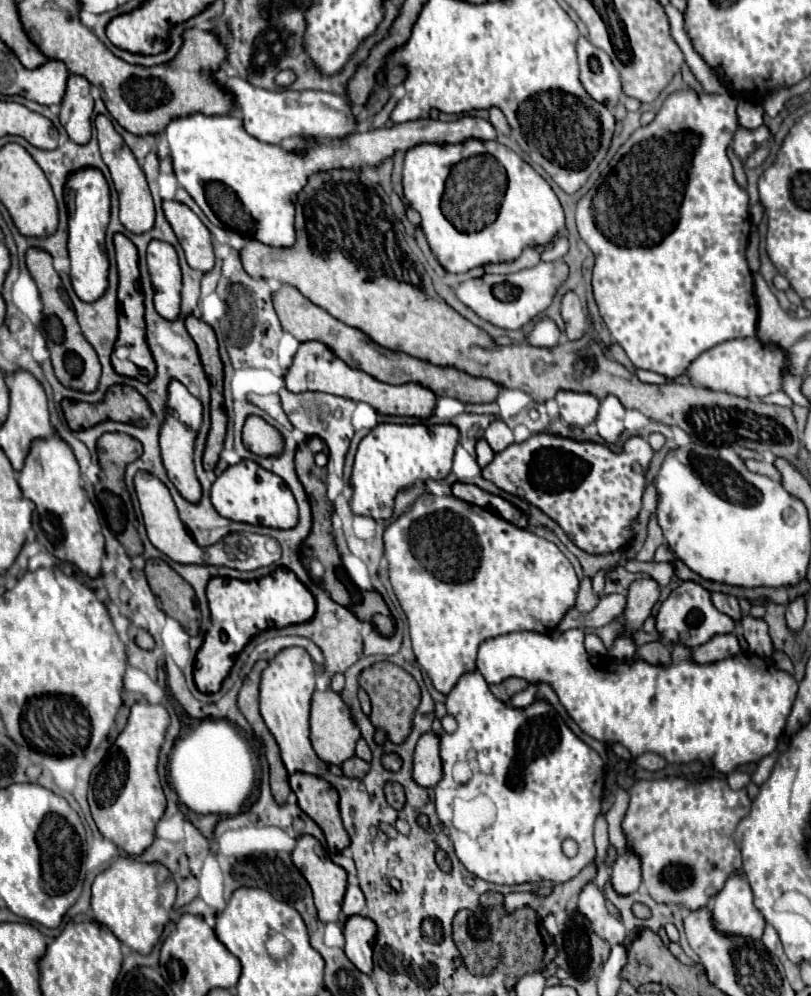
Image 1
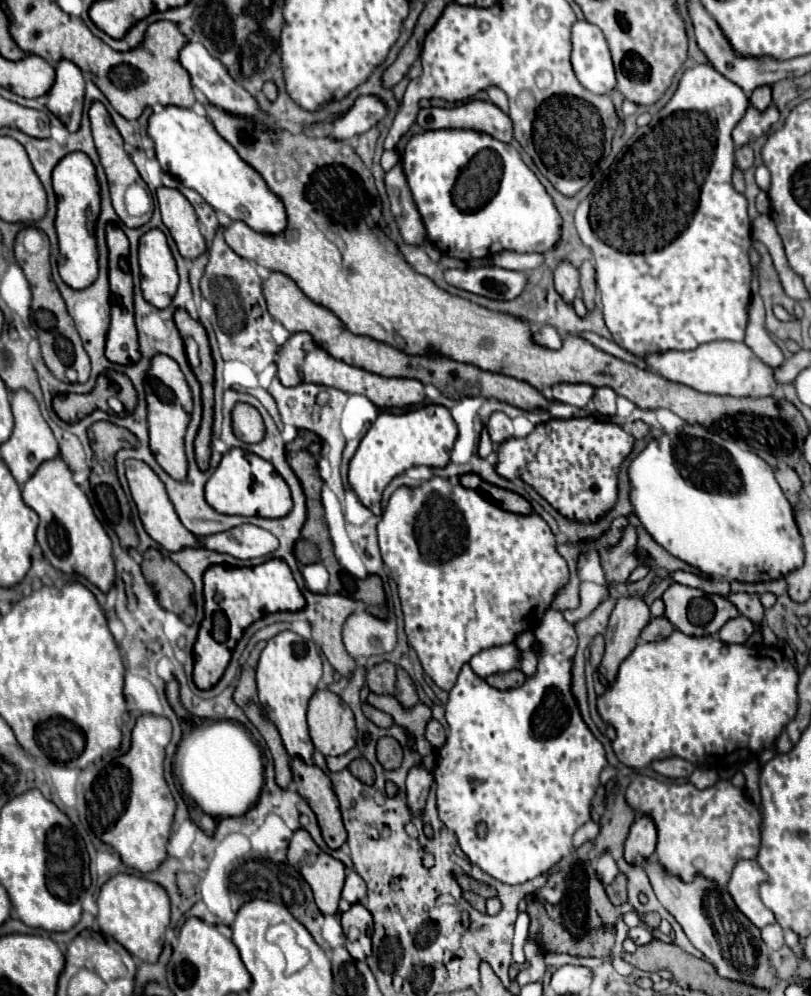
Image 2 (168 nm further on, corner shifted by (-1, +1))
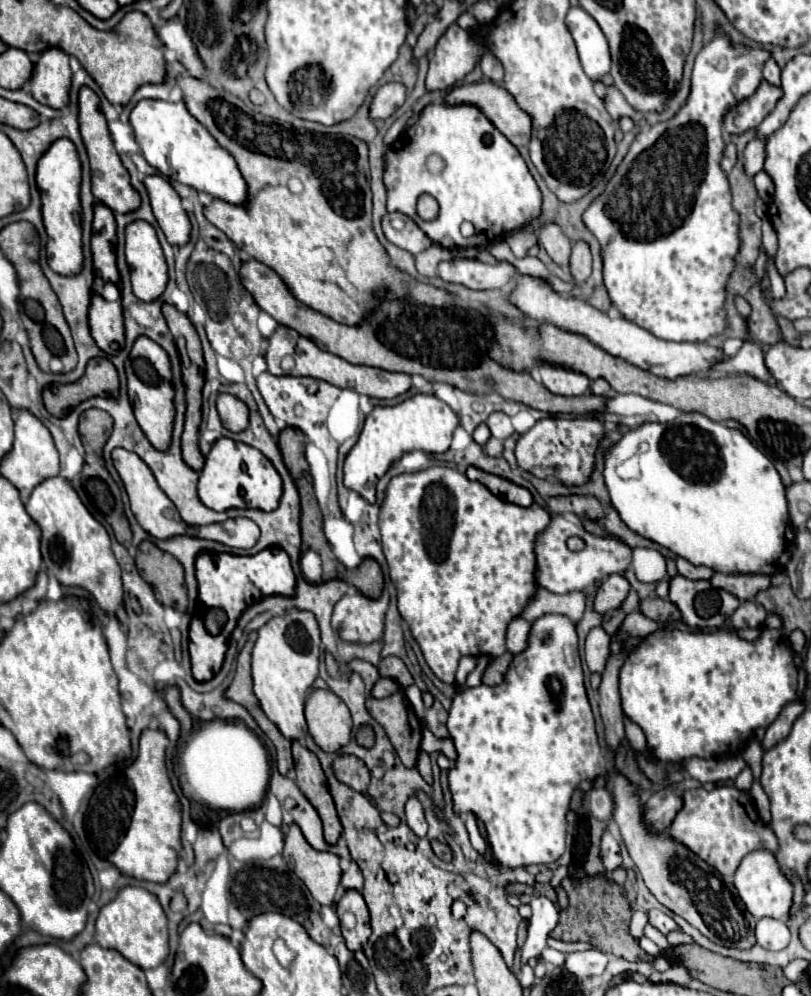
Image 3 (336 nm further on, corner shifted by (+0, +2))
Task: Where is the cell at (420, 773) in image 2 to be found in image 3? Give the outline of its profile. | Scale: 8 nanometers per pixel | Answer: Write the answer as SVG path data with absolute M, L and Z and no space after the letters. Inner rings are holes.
M414 793L406 801L406 823L418 837L426 837L428 825L426 825L426 819L424 819L424 807Z

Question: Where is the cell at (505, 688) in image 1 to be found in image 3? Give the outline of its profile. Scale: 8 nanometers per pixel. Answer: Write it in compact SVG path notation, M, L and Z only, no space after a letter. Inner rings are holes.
M504 653L502 657L492 659L492 663L488 665L488 669L484 671L482 683L484 683L484 685L500 685L500 683L504 681L504 675L506 675L512 659L514 659L512 653Z

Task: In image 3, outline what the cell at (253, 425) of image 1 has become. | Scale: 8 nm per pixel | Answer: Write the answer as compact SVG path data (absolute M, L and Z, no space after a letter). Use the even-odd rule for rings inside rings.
M220 395L216 401L222 425L232 431L232 433L240 433L242 429L246 429L246 421L250 419L250 411L246 409L246 405L242 405L242 401L234 395Z

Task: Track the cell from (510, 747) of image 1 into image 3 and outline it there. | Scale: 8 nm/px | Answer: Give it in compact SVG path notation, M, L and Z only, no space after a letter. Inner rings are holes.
M544 615L540 619L536 619L532 623L532 631L530 631L530 639L528 639L528 647L524 653L516 655L510 671L506 673L506 679L500 685L488 687L488 685L478 685L478 687L464 687L466 685L466 677L468 673L474 669L476 665L476 657L462 657L458 671L456 671L456 695L452 699L452 707L448 713L448 731L450 731L450 739L454 741L456 747L456 761L454 767L448 769L448 785L450 785L450 793L452 793L452 805L454 805L454 813L474 813L476 819L480 819L486 825L488 831L488 847L492 851L492 861L500 867L508 867L508 869L516 869L516 867L528 867L528 865L550 865L556 859L560 859L564 855L564 839L566 839L566 829L568 829L568 821L566 815L570 811L570 801L574 795L574 789L584 781L584 779L596 779L608 773L606 767L606 759L602 755L596 731L594 731L594 717L586 699L586 689L584 689L584 681L582 681L582 667L580 667L580 655L578 655L578 635L576 635L576 627L568 617L562 615Z

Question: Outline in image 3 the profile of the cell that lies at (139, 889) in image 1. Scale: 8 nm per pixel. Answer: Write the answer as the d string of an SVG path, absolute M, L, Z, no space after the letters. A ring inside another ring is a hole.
M124 887L100 909L96 919L96 941L102 947L120 951L128 961L142 969L158 967L168 957L168 927L158 897L142 887Z

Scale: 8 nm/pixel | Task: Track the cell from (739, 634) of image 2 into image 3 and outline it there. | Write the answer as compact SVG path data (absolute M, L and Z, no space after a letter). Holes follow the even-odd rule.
M744 601L740 607L732 613L730 623L734 629L748 629L748 627L760 627L766 621L766 611L762 605L754 601Z

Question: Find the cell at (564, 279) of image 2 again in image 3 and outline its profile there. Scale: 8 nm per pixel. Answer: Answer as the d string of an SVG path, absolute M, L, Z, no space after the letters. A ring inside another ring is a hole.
M546 225L540 229L540 245L546 249L546 253L550 255L550 259L560 265L560 267L568 267L570 265L570 241L564 237L564 233L560 231L558 225Z

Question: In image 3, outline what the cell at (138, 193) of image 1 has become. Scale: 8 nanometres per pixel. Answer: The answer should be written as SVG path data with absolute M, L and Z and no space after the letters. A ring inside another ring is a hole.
M88 87L80 89L80 133L82 133L84 145L86 145L88 157L90 157L94 197L98 201L102 201L106 207L110 207L114 213L130 213L130 211L138 209L140 201L136 197L136 189L130 185L130 173L122 165L120 155L114 147L114 141L112 141L110 129L108 129L108 121L106 121L104 113L100 111L100 99Z

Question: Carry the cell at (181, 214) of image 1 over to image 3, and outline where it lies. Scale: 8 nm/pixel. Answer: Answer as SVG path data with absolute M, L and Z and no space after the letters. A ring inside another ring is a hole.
M160 175L146 177L144 185L150 195L154 217L158 225L162 227L168 243L174 247L186 245L190 241L192 225L190 225L186 211L182 209L180 195L176 193L176 189Z

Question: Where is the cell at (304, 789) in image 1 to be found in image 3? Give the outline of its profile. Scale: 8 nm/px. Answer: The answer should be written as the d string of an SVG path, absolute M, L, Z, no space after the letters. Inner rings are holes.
M298 741L292 743L292 755L296 763L296 785L318 811L324 823L324 839L328 845L334 845L342 835L342 823L338 821L338 813L332 801L332 795L326 785L326 775L322 773L320 761L314 753L302 747Z

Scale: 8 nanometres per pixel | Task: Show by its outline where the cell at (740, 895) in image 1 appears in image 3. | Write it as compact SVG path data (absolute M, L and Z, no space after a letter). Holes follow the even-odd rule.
M752 851L748 853L740 867L736 869L736 875L734 875L734 887L740 895L740 899L744 901L746 909L756 917L756 919L762 919L762 917L770 917L770 919L786 919L788 917L788 909L792 905L792 885L790 881L784 877L784 873L780 871L776 859L774 859L774 853L770 851Z

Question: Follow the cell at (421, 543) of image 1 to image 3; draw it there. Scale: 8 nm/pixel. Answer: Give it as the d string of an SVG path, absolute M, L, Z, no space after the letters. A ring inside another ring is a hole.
M428 467L418 473L392 477L380 507L378 525L390 579L398 593L398 611L434 675L444 683L454 683L460 657L500 657L506 653L506 627L526 609L538 589L534 545L536 535L550 525L548 511L536 503L518 507L502 501L456 469Z

